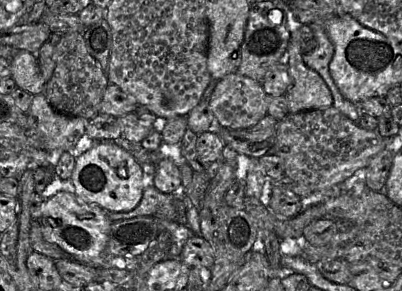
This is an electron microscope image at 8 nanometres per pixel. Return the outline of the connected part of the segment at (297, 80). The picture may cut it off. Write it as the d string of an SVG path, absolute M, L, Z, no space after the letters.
M294 29L283 56L290 75L290 86L285 93L289 113L324 109L332 106L333 98L321 76L302 60L299 33Z

